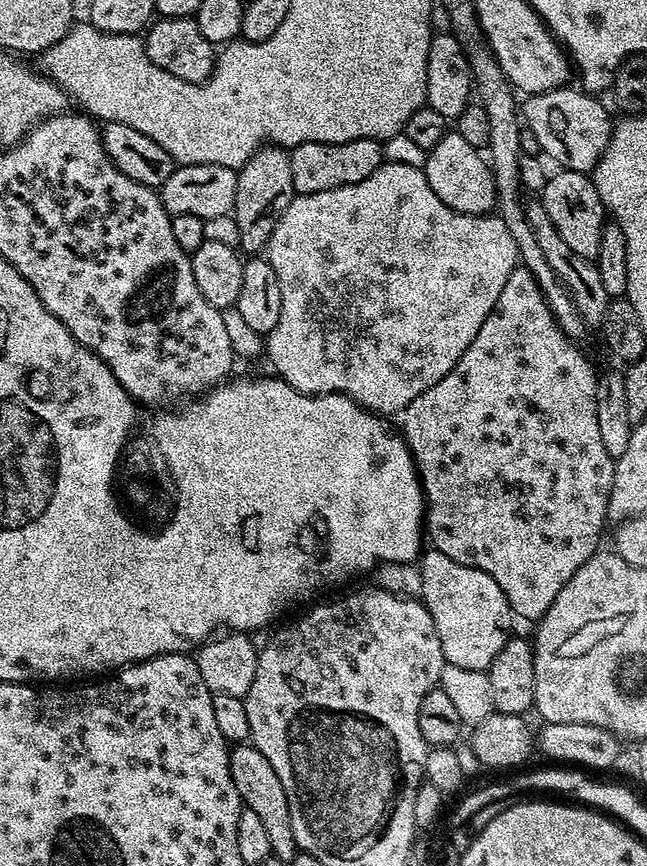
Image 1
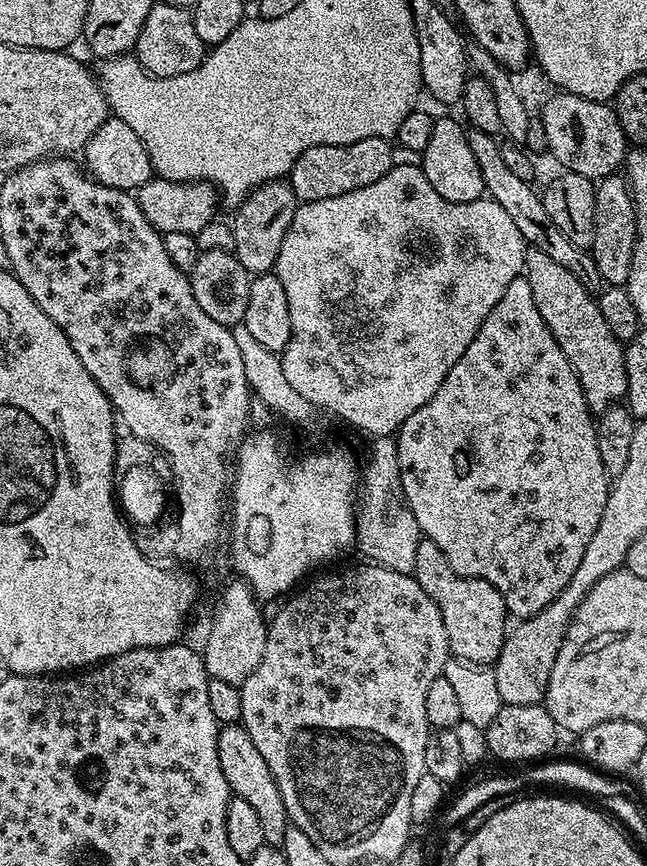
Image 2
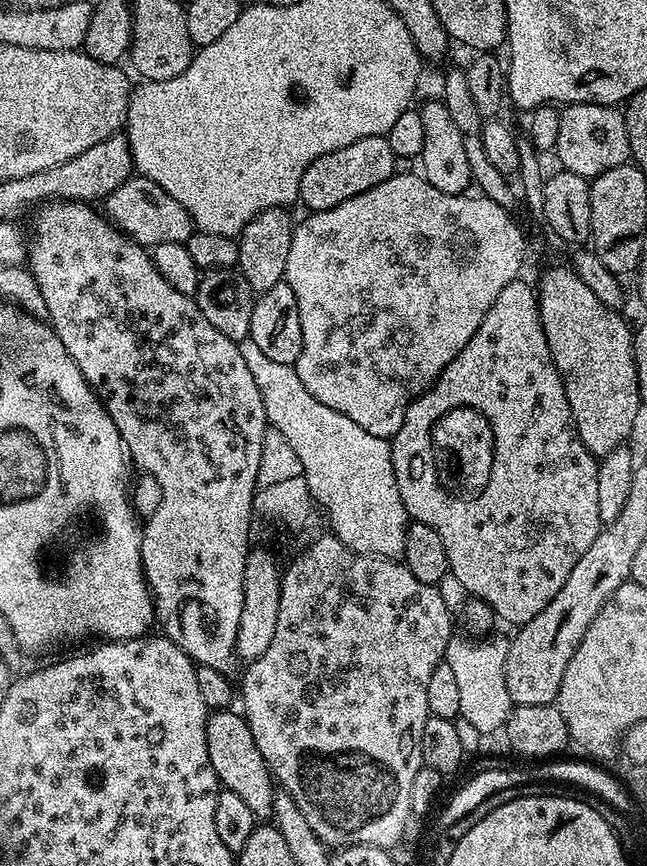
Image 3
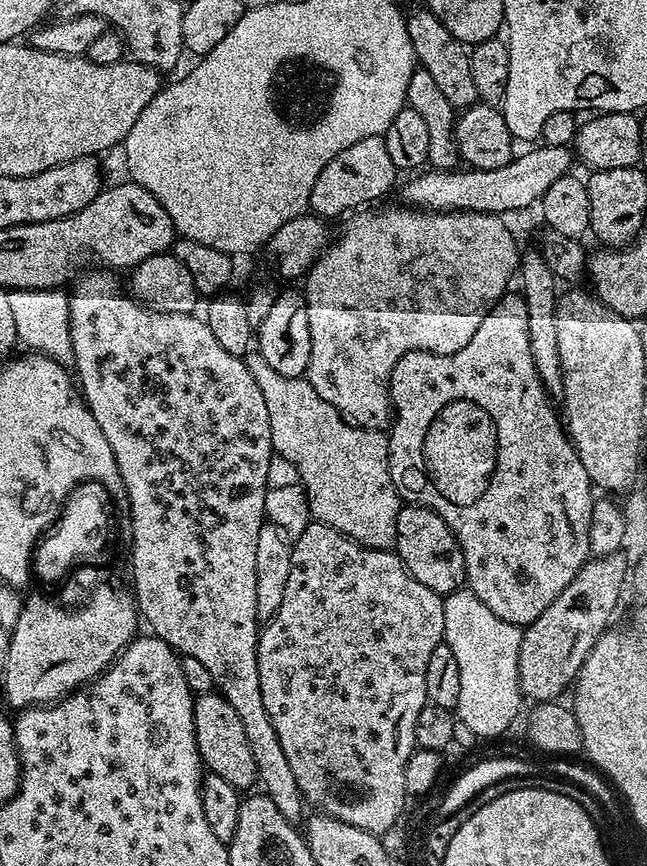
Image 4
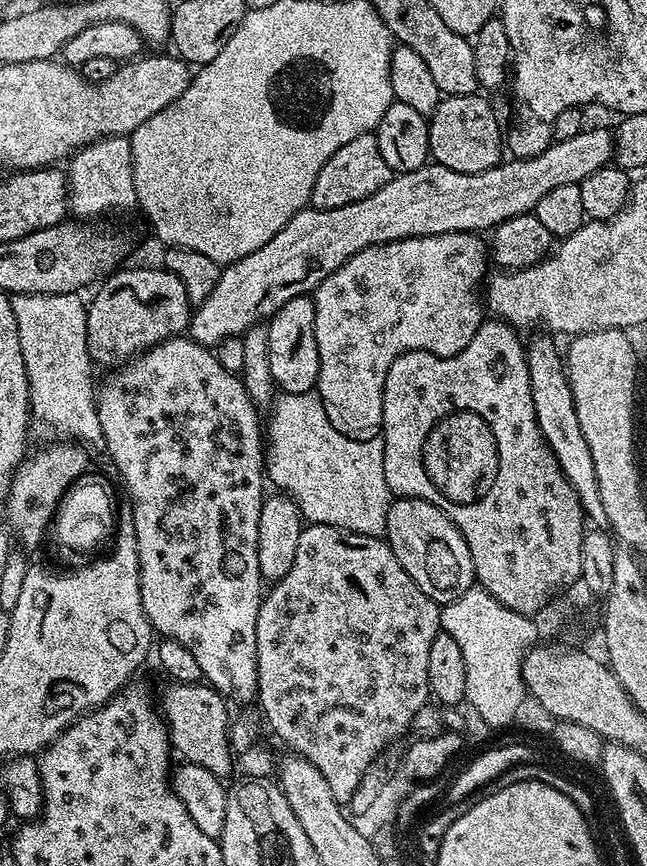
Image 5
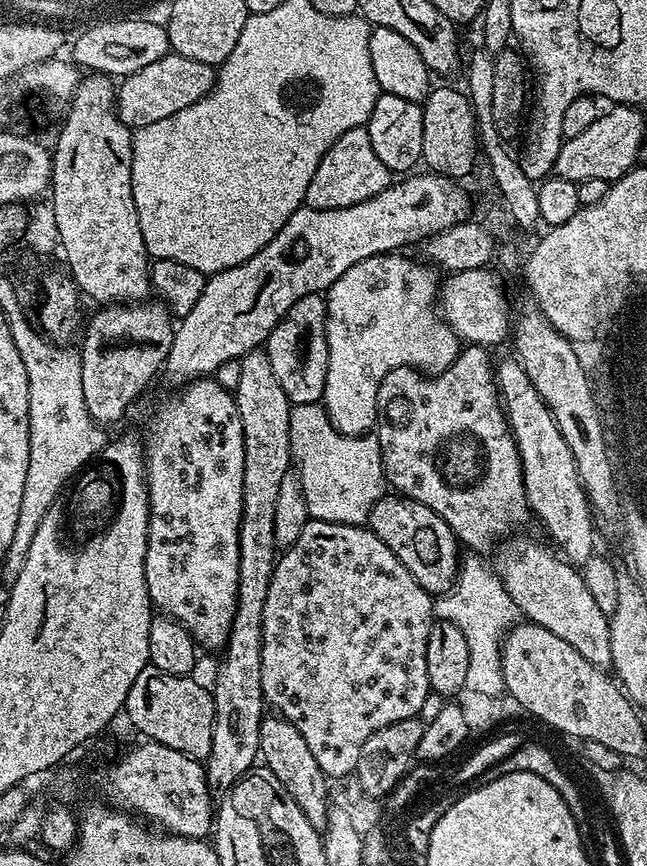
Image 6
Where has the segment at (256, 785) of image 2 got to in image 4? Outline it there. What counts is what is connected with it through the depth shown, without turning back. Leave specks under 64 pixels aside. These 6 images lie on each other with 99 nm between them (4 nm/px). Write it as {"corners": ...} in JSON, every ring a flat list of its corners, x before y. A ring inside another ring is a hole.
{"corners":[[213,690,195,697,194,706,194,738,198,742,200,763,208,772,218,774,230,786,248,790,251,784,257,783,254,754,250,754,250,742,246,742,246,734,242,727,242,718,234,711,234,706,226,702,226,698]]}

